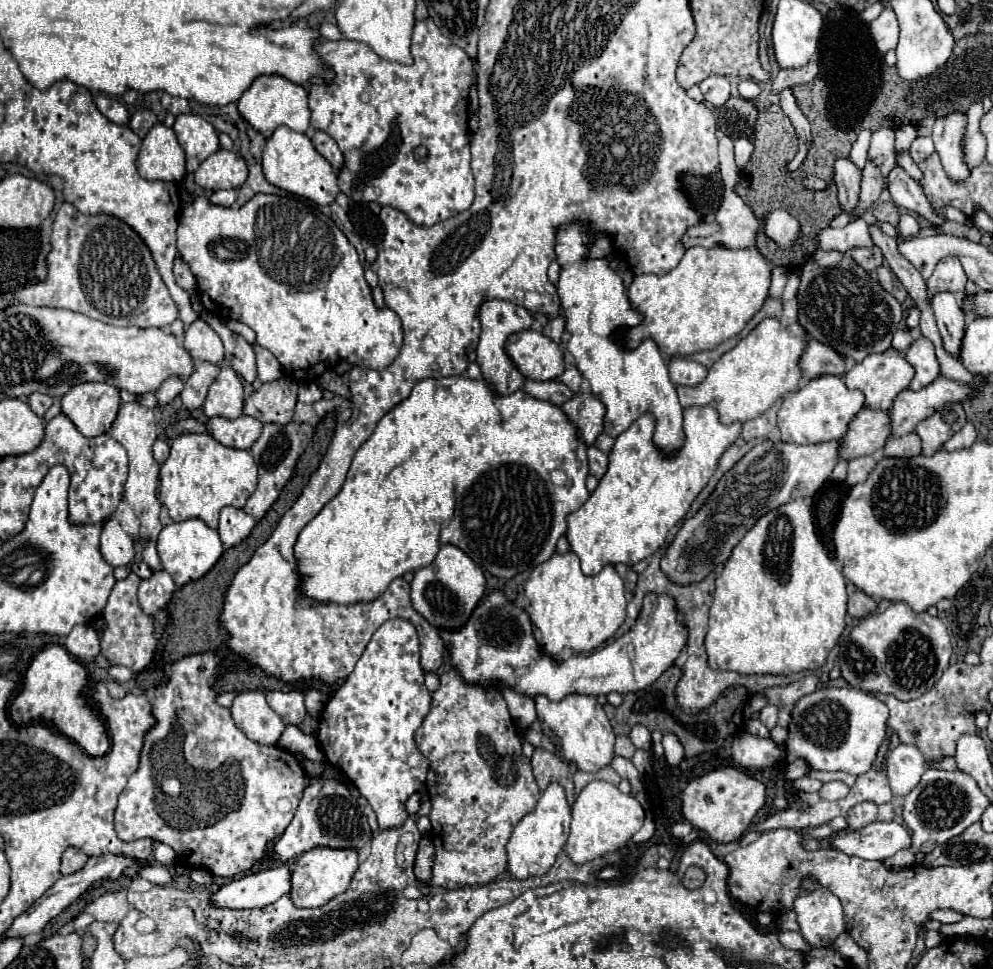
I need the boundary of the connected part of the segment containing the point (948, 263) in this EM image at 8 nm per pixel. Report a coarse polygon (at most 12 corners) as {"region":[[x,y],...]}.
{"region":[[940,260],[928,278],[928,296],[950,290],[964,294],[960,260]]}

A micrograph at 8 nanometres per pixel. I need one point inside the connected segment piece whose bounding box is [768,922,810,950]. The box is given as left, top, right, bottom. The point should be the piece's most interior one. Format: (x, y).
(793, 940)

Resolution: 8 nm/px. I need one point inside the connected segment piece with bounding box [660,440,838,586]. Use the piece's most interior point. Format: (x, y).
(772, 473)

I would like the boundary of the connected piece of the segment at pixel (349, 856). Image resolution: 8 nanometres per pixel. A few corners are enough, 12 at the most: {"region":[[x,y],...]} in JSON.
{"region":[[314,848],[292,866],[290,900],[318,908],[346,892],[356,850]]}

